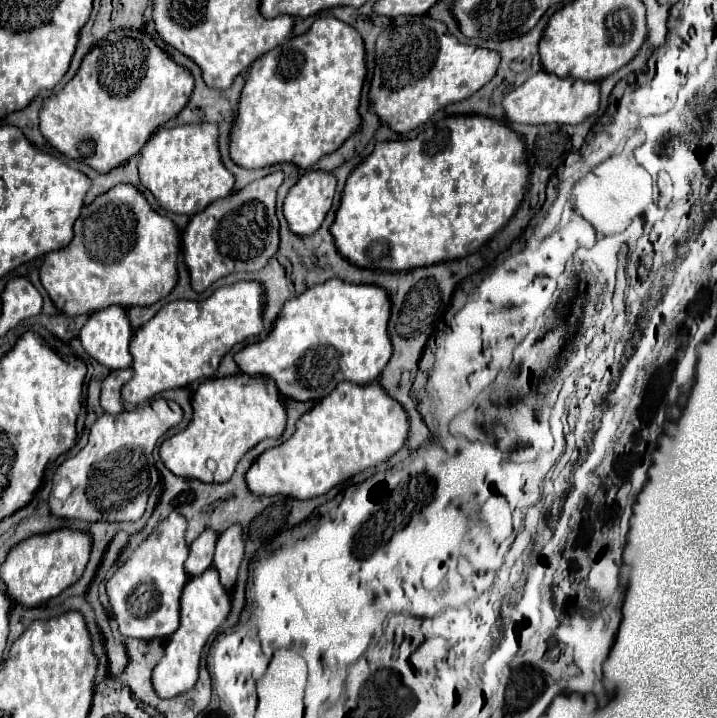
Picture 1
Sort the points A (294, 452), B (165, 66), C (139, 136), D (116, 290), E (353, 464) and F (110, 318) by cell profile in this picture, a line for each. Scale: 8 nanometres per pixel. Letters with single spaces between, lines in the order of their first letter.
A E
B C
D
F

